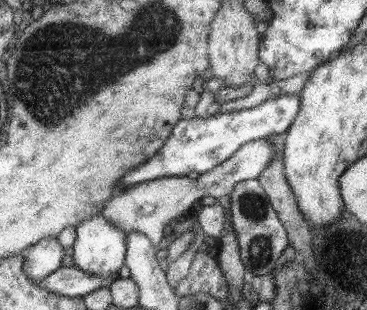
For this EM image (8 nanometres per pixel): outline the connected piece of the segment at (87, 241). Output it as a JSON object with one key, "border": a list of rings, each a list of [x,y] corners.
{"border":[[[98,214],[92,215],[90,219],[82,221],[76,227],[76,241],[74,245],[74,266],[78,269],[88,271],[98,277],[112,277],[119,275],[120,268],[125,264],[127,252],[127,234]]]}

